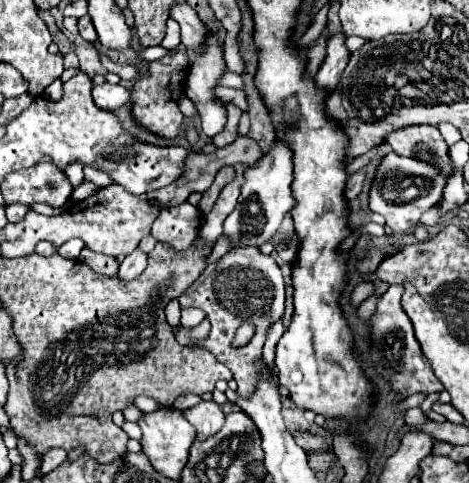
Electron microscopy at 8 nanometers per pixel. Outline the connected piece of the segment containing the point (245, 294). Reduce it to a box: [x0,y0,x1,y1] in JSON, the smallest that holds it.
[178,248,284,398]

